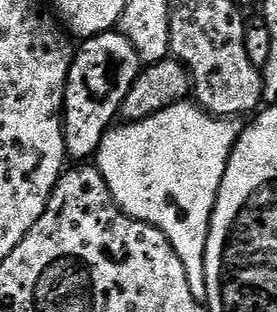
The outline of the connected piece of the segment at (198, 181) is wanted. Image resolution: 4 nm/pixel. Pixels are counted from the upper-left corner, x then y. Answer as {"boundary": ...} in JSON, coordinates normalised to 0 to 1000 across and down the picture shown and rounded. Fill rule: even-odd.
{"boundary":[[[704,330],[617,337],[509,388],[433,394],[394,413],[390,426],[368,446],[361,478],[347,487],[339,506],[343,538],[357,542],[368,574],[383,574],[390,622],[419,644],[419,660],[426,660],[440,679],[458,683],[466,696],[520,708],[534,721],[570,728],[570,740],[585,740],[585,753],[599,753],[599,766],[614,766],[614,779],[628,792],[643,830],[657,830],[657,856],[671,856],[679,904],[700,933],[726,929],[736,917],[736,801],[744,798],[758,702],[765,699],[765,679],[773,676],[773,651],[787,638],[787,599],[816,561],[816,522],[830,510],[845,458],[866,439],[870,410],[874,401],[863,385],[827,381],[819,375],[769,375],[765,365],[744,359],[740,349],[722,346],[722,340]]]}

